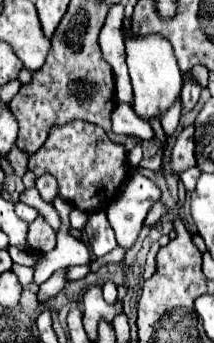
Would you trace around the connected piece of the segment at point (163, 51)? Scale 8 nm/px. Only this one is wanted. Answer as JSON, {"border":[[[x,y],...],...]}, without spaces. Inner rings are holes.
{"border":[[[123,18],[123,36],[127,46],[127,66],[135,94],[135,114],[143,120],[149,120],[151,116],[163,116],[179,96],[183,82],[183,74],[177,66],[173,46],[161,34],[149,34],[149,36],[133,34],[131,18]]]}

